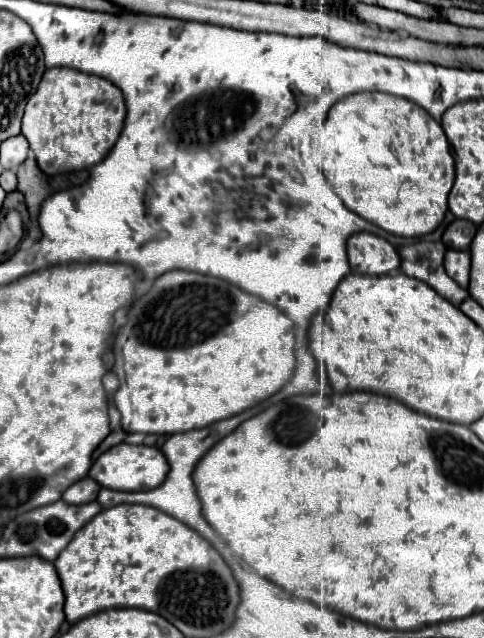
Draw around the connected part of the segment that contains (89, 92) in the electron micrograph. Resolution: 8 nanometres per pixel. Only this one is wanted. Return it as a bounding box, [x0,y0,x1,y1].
[21,68,125,176]

